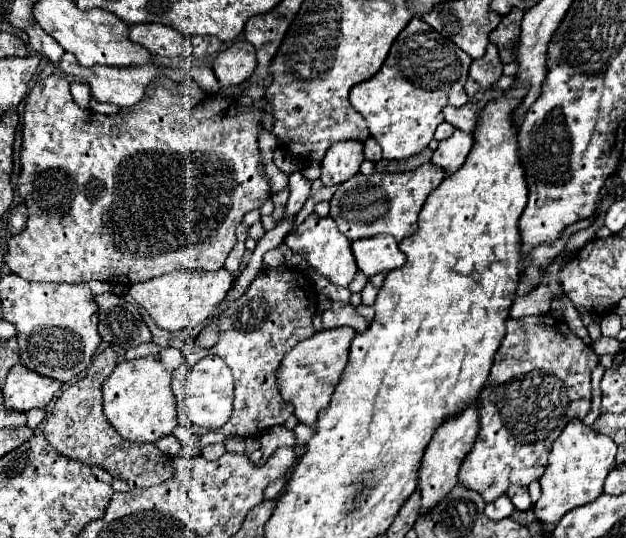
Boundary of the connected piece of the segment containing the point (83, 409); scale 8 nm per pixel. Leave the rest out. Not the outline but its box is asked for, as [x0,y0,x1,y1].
[42,349,172,491]

